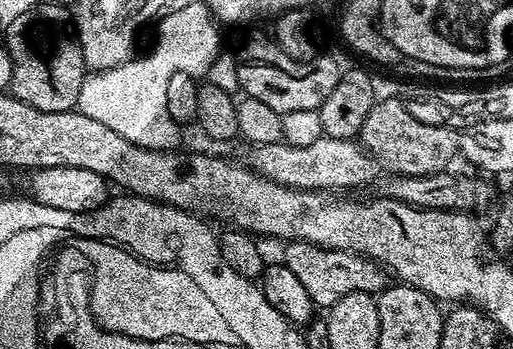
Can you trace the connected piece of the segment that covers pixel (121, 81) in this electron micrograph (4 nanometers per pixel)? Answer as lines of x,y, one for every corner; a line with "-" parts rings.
151,48
144,57
137,55
119,67
102,69
86,76
79,91
76,112
99,119
99,123
123,135
123,139
131,139
133,145
166,151
180,146
177,144
181,141
182,130
177,122
172,118
165,121
165,117
157,117
157,53

